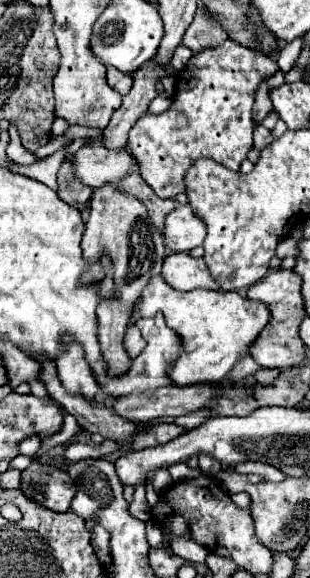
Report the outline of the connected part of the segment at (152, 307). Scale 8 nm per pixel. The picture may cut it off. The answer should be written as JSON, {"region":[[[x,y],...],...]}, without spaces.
{"region":[[[154,276],[144,286],[140,308],[132,314],[124,334],[124,346],[130,358],[136,358],[146,345],[134,322],[138,318],[152,318],[156,316],[156,312],[164,314],[168,328],[172,328],[184,344],[182,354],[178,354],[178,358],[174,360],[174,364],[166,374],[172,380],[172,384],[180,388],[224,380],[226,374],[232,370],[232,366],[240,360],[240,352],[252,346],[260,330],[270,320],[270,312],[266,304],[242,298],[236,292],[222,292],[222,290],[220,292],[214,292],[214,290],[178,292],[172,286],[168,286],[162,276]]]}

